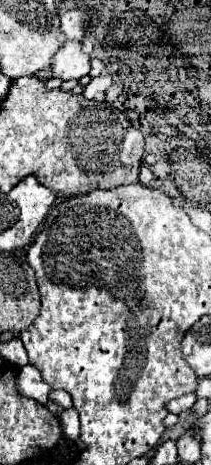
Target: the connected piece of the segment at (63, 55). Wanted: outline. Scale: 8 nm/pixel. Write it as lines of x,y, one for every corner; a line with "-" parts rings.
69,40
53,58
53,76
61,80
79,80
91,72
91,58
81,50
83,42

